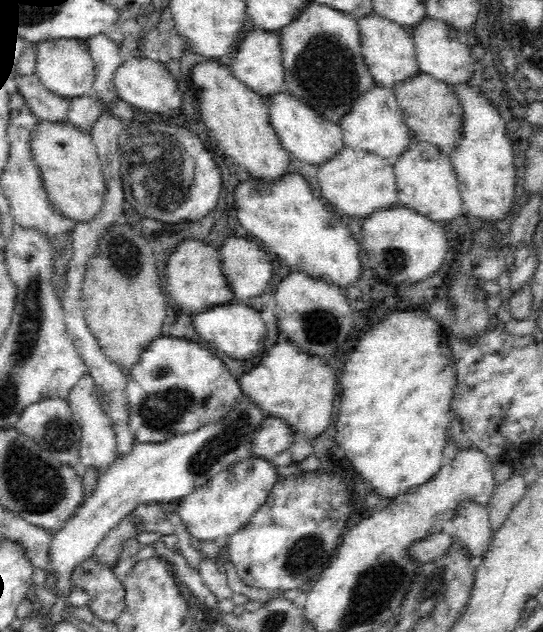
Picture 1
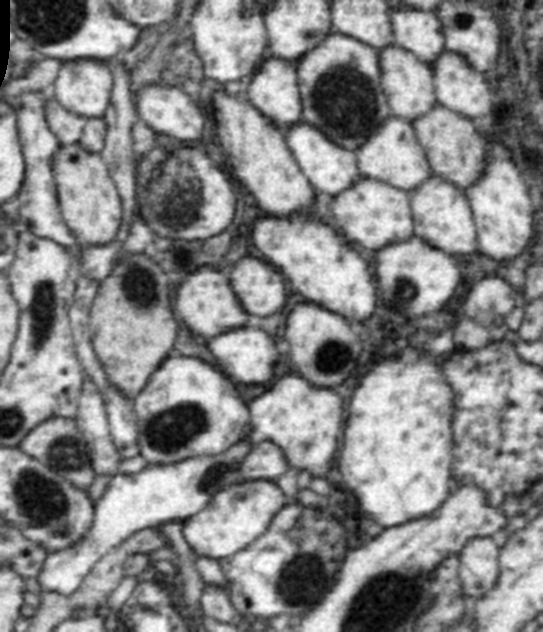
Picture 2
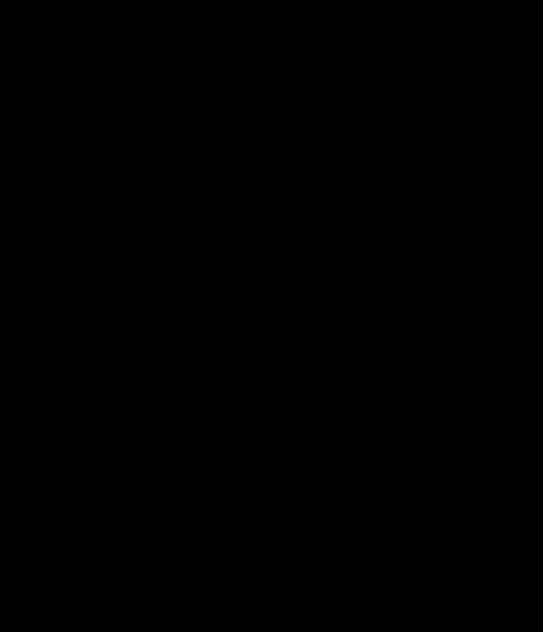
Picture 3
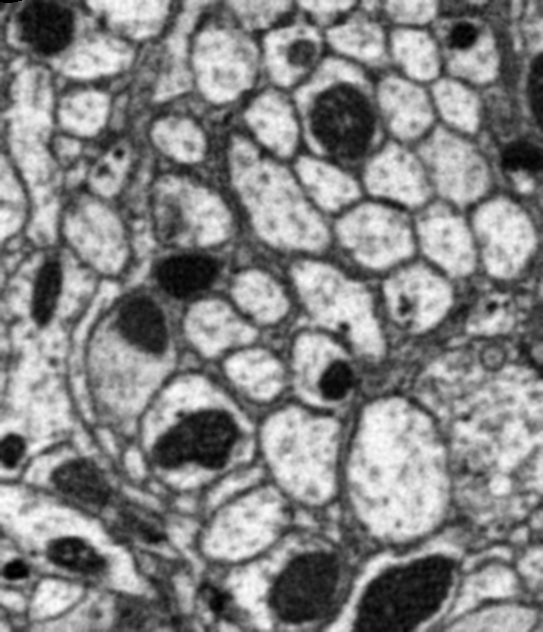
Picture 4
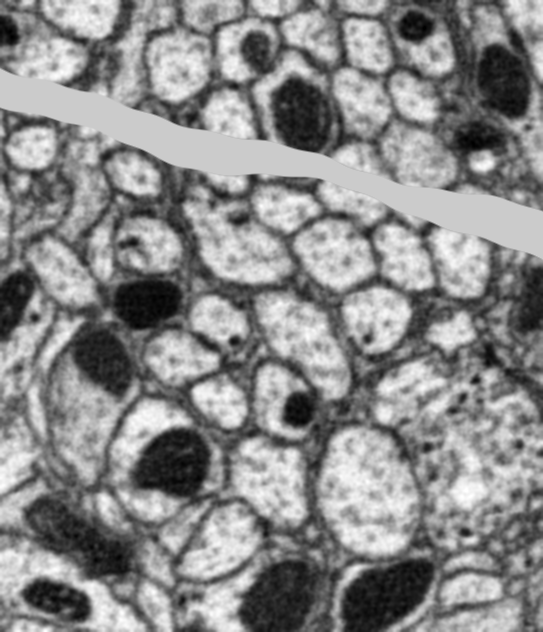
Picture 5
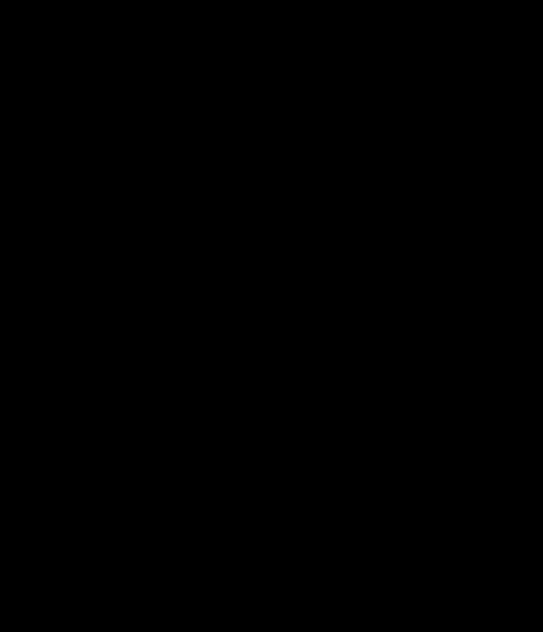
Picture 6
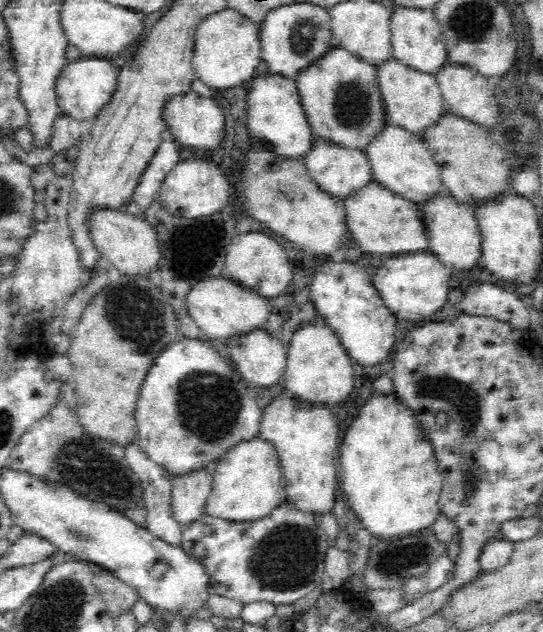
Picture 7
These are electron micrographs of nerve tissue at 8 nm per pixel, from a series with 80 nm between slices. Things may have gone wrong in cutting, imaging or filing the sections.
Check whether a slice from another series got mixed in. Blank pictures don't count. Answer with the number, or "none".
none

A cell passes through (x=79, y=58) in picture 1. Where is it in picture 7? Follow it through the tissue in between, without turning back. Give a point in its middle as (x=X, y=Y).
(x=86, y=87)

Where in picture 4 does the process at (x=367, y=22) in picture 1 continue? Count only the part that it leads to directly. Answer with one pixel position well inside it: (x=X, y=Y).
(x=409, y=114)

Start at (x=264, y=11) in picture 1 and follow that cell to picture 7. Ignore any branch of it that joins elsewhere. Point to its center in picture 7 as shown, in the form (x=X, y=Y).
(x=293, y=38)

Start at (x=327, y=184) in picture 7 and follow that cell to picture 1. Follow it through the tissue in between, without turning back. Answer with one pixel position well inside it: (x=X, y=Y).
(x=308, y=137)

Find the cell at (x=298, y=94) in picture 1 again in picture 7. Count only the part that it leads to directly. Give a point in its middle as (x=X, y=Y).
(x=341, y=96)

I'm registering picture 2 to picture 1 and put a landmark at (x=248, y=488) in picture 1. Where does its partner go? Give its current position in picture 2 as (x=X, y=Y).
(x=252, y=509)

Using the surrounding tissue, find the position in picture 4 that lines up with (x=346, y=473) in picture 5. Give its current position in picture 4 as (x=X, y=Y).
(x=379, y=458)

